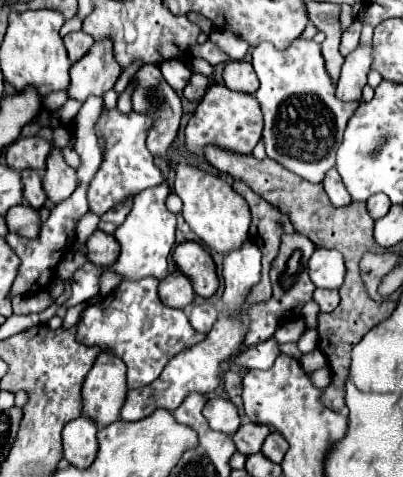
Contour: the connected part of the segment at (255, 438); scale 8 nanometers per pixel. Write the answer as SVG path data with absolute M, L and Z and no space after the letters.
M247 423L247 425L241 425L237 429L237 433L233 435L233 443L235 443L237 451L247 457L247 455L253 455L253 453L261 451L261 445L263 445L267 435L269 435L269 427L267 425Z

